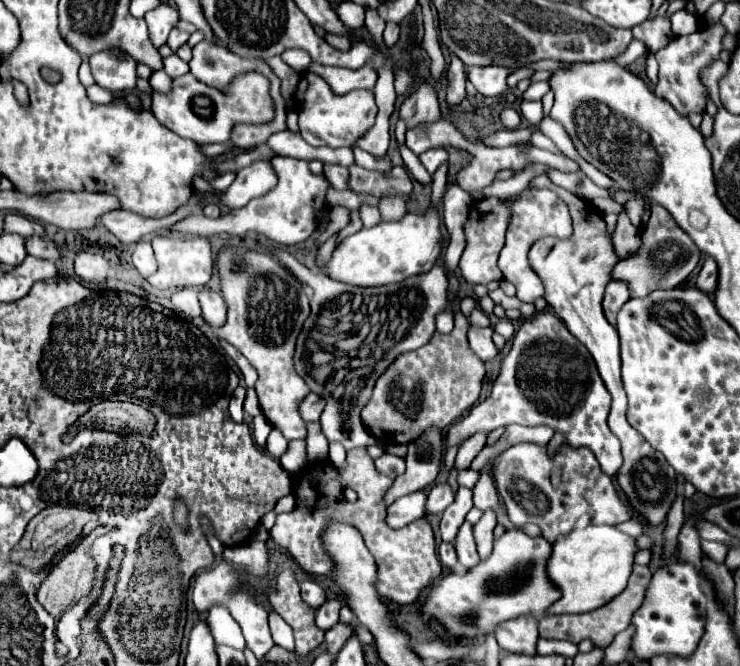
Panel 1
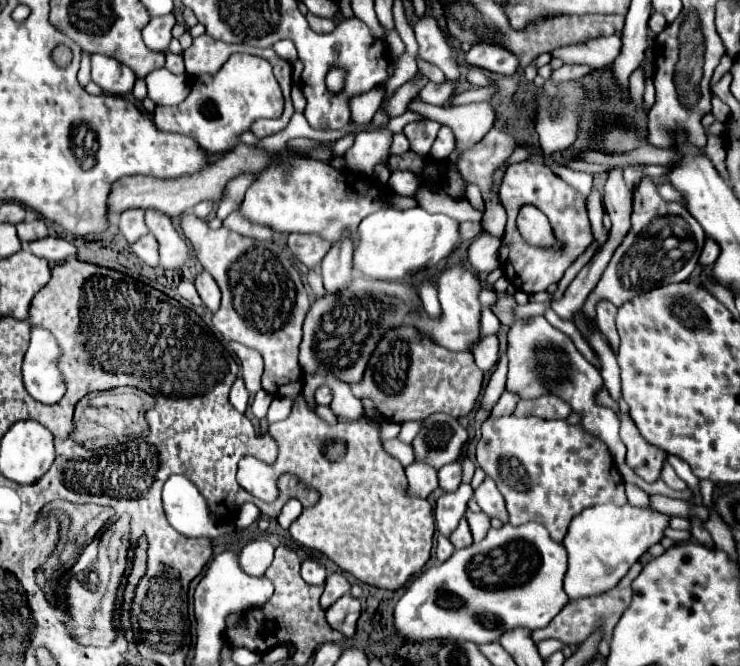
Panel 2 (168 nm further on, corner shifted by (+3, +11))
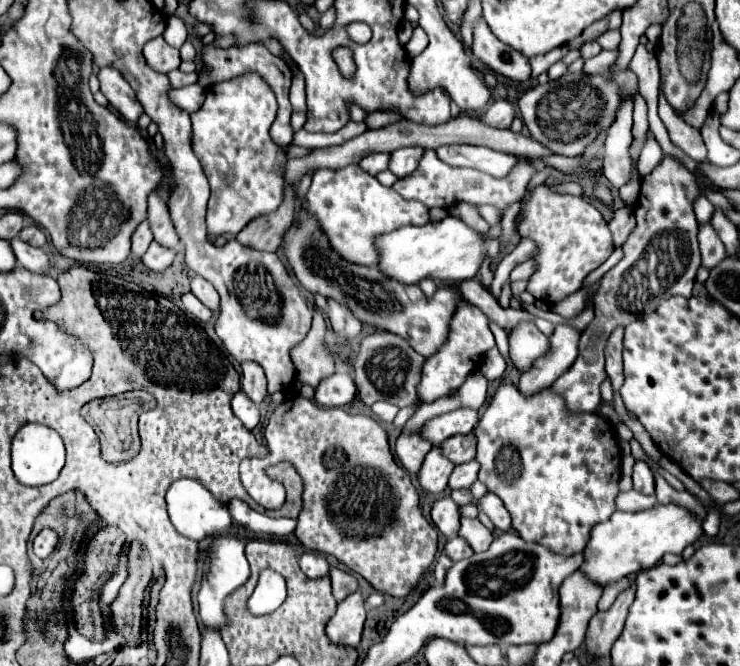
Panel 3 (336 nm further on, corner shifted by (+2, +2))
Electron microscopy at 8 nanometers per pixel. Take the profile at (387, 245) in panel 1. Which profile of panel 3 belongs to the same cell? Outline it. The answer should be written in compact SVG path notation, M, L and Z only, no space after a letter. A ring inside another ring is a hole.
M446 217L436 223L428 223L422 227L406 225L392 233L386 233L376 239L376 247L380 249L378 269L400 283L414 285L420 279L442 279L446 283L462 283L466 279L476 277L482 261L488 257L486 243L482 235L470 229L462 219Z

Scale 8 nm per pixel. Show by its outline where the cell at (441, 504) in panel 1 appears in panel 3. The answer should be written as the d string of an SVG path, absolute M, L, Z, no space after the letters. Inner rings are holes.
M468 461L468 463L456 465L456 469L448 481L450 489L470 489L470 485L478 479L478 469L480 469L478 461Z

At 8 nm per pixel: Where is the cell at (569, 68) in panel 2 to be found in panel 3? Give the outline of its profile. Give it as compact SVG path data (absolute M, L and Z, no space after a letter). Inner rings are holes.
M614 49L614 51L602 51L600 55L588 59L586 65L584 65L584 73L590 73L590 75L592 73L606 73L608 67L616 61L616 53L618 53L618 49Z

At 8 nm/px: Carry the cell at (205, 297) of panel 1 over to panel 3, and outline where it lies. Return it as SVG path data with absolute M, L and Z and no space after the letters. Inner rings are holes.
M196 275L196 277L192 279L192 293L194 293L208 309L212 309L212 311L218 309L218 305L220 305L218 293L216 293L216 289L214 289L204 277Z

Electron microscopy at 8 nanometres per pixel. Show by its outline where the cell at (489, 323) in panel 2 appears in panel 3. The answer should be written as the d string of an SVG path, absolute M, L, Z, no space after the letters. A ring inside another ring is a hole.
M462 301L460 307L456 309L454 317L452 317L452 321L450 321L448 341L432 357L428 357L426 363L424 363L424 367L422 367L422 379L420 379L420 385L418 385L420 403L412 405L412 409L400 409L400 413L394 419L394 425L402 429L404 423L418 411L418 407L422 403L432 403L438 397L446 397L452 391L456 391L464 383L466 375L480 365L482 355L488 349L492 349L494 345L496 343L494 343L494 335L492 335L490 327L488 327L488 317L476 305L470 305L470 303Z

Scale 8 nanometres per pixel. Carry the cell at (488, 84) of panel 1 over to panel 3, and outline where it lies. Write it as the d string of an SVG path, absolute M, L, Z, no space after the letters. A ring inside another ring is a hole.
M480 17L474 23L474 41L472 41L472 53L486 63L496 73L514 79L514 81L526 81L530 77L530 63L528 57L516 53L510 45L504 45L486 25L486 21Z

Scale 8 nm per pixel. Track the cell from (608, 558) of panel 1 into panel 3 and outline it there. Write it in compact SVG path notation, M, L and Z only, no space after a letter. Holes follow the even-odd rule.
M656 503L652 509L638 513L614 511L610 521L598 523L592 529L580 571L600 585L608 585L610 581L618 581L622 577L640 573L642 569L650 569L652 565L660 563L666 553L680 555L688 545L696 543L704 535L702 521L702 517L696 517L692 511L680 505Z

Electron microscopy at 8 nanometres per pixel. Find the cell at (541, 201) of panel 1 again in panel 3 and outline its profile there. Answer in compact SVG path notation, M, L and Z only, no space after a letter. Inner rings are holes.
M540 185L534 189L524 213L526 215L518 227L518 233L522 237L534 239L540 249L540 253L534 257L540 267L528 281L528 291L538 301L558 303L576 293L588 273L600 267L614 251L614 241L604 217L582 197L556 193L550 187Z

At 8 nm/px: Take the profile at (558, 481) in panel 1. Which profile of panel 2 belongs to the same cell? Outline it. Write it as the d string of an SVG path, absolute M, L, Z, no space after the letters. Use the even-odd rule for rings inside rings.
M503 416L485 420L481 426L481 440L477 444L477 464L489 478L495 480L499 492L507 502L509 524L519 526L523 522L543 524L555 542L561 542L573 516L595 504L617 504L627 502L625 482L607 450L607 446L583 432L579 426L569 426L565 420L539 420L539 418L515 418Z

